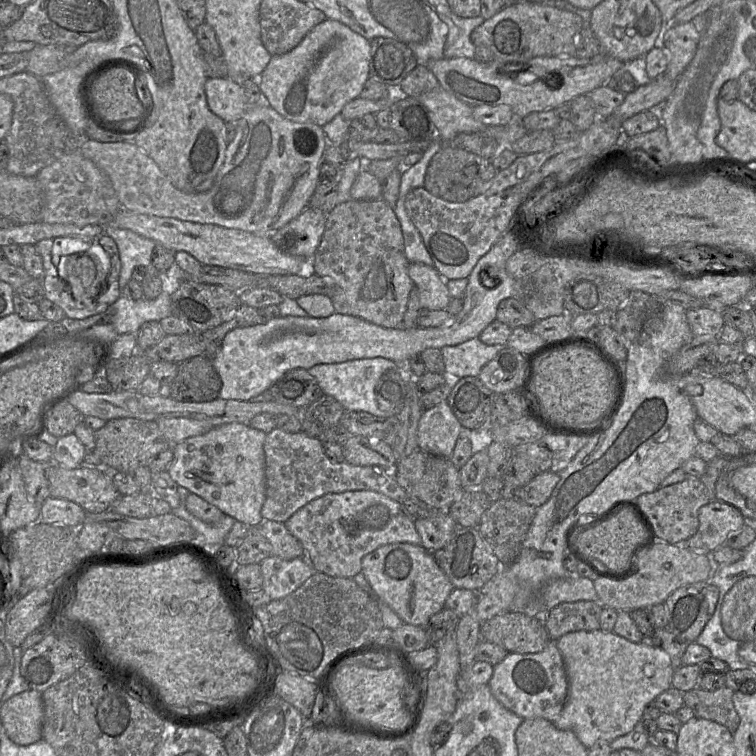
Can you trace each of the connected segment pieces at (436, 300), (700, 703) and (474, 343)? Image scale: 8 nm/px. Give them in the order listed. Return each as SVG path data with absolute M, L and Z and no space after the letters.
M410 262L408 274L423 310L445 310L451 297L447 287L447 281L437 272L433 266Z
M727 686L714 691L708 691L697 687L683 692L683 698L685 705L694 711L696 717L715 721L727 727L734 736L734 733L739 726L739 715L733 703L733 694L734 691Z
M478 337L458 345L442 347L441 353L445 365L444 376L449 378L478 376L482 368L501 347L486 345Z

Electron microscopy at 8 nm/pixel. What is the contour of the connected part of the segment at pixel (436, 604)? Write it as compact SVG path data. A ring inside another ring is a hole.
M393 543L378 547L362 559L362 572L378 597L403 621L426 628L430 618L445 608L454 587L436 563L433 552L421 545Z

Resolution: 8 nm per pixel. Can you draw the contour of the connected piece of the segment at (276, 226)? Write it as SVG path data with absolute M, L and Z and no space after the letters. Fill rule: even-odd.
M251 105L235 123L235 137L227 145L225 161L211 187L205 192L185 192L176 188L155 161L133 141L99 142L88 139L80 152L108 176L125 210L239 229L257 235L271 235L297 218L309 206L320 181L320 165L329 143L321 126L290 121L269 105Z

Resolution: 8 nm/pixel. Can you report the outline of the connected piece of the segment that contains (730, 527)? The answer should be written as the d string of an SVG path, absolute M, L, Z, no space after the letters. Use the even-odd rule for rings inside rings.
M717 499L702 506L697 532L683 545L694 552L711 555L728 536L746 525L746 518L734 506Z

